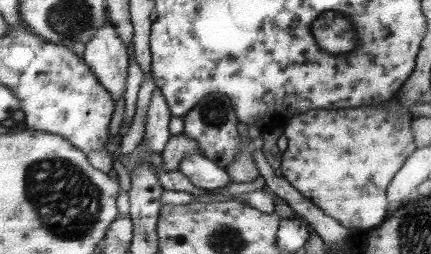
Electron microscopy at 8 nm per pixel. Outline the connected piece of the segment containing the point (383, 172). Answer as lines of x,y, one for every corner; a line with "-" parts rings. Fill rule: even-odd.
371,107
307,110
307,114
291,118
279,129
287,139
287,149
281,154
281,177
326,216
350,229
353,237
359,237
365,231
378,228
387,217
387,185
415,151
411,120
409,113
396,114

